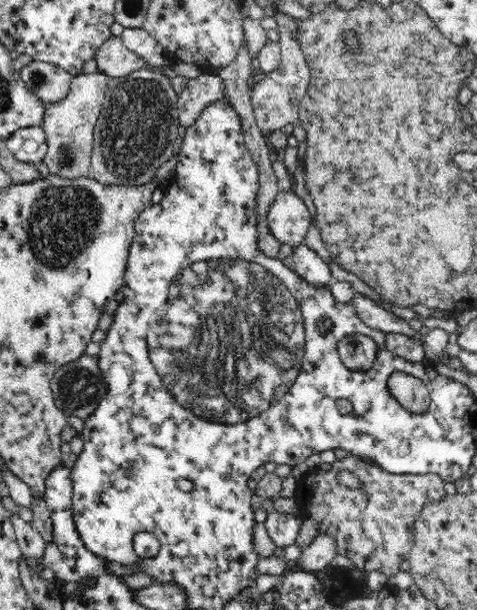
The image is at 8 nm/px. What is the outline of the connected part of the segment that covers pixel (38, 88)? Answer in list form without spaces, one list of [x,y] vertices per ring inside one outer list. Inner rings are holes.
[[[34,60],[22,68],[19,76],[26,87],[48,105],[66,98],[74,78],[55,65]]]

